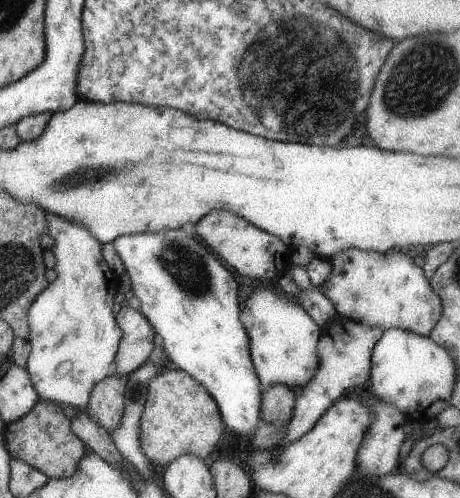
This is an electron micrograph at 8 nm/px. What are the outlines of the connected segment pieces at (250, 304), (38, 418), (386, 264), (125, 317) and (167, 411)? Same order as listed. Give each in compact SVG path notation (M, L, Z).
M259 288L250 295L245 306L251 313L251 326L247 330L249 356L261 384L288 386L298 391L315 374L317 366L316 344L320 328L309 318L301 305L290 302L269 288Z
M38 399L37 402L21 417L5 425L5 442L11 456L36 468L49 479L67 478L75 472L80 459L85 456L83 441L71 430L70 420L63 415L61 406L53 401Z
M345 249L329 258L331 271L320 284L321 292L331 301L339 317L354 323L376 327L382 332L387 329L403 329L419 336L427 337L442 311L441 299L431 290L430 284L422 274L422 268L413 264L412 258L400 251L362 251Z
M125 303L114 317L122 333L114 356L113 373L123 376L150 360L155 334L139 310Z
M160 370L148 382L146 399L139 419L139 446L153 466L168 465L182 454L201 460L215 448L225 430L219 409L211 395L184 370Z

